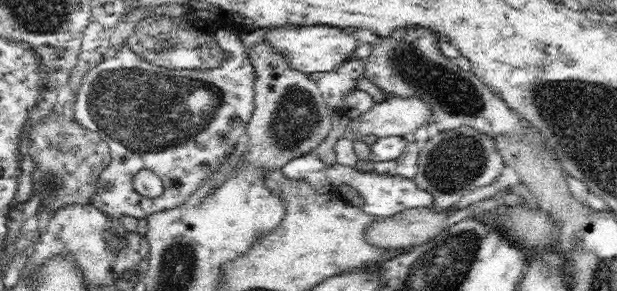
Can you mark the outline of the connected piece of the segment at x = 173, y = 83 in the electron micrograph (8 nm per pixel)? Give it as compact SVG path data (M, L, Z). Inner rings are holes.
M218 29L216 39L226 52L226 59L214 69L161 69L150 61L140 59L125 43L123 48L106 54L96 67L84 74L73 105L74 120L80 126L99 132L102 140L108 143L112 155L110 165L99 175L90 205L118 220L122 215L130 215L138 220L146 218L151 213L187 202L196 195L200 183L227 161L226 157L232 154L244 135L254 111L256 70L249 61L248 51L239 34L230 29ZM142 169L148 169L160 178L164 186L161 197L148 198L134 190L132 179Z

